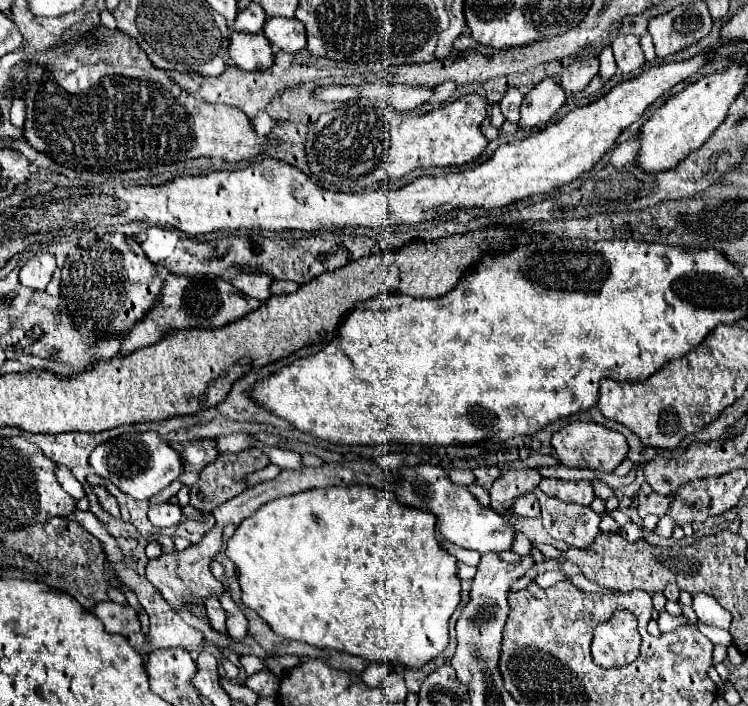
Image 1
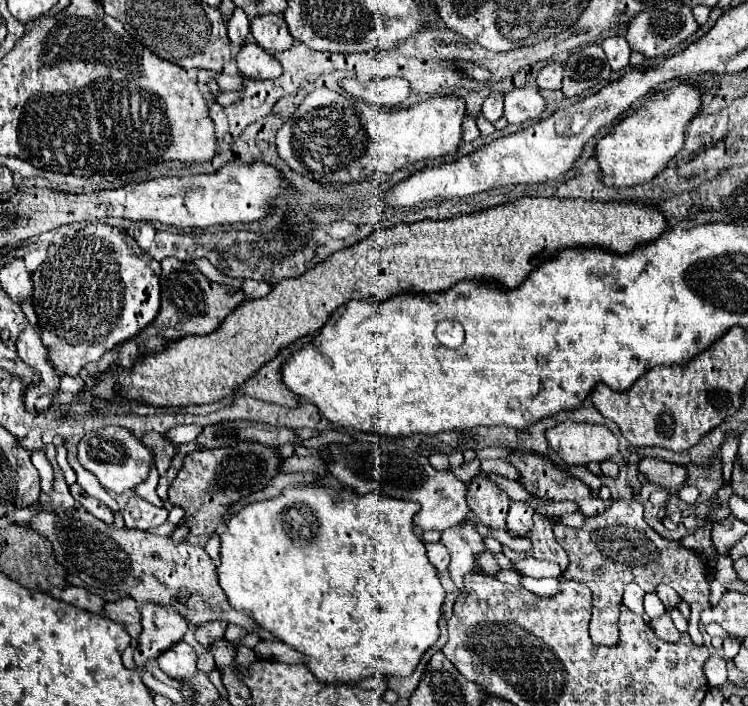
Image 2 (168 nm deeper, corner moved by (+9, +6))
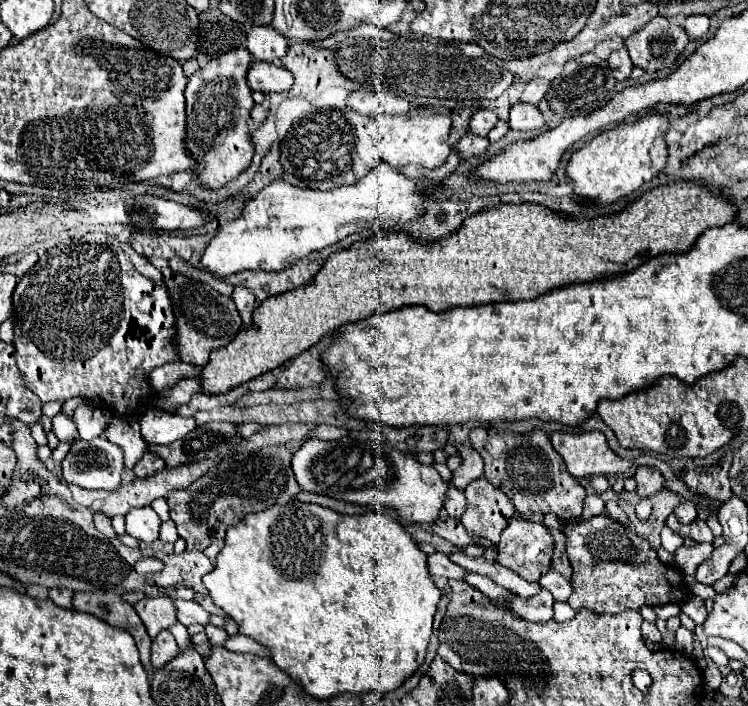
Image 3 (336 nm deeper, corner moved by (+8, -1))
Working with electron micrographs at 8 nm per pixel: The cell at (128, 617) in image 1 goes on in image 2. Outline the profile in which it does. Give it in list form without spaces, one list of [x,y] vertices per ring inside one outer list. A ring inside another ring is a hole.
[[[69,587],[69,589],[63,589],[61,591],[61,599],[79,607],[79,609],[85,609],[85,611],[91,611],[91,613],[103,613],[103,605],[107,603],[103,597],[99,595],[93,595],[89,593],[87,589],[83,587]]]

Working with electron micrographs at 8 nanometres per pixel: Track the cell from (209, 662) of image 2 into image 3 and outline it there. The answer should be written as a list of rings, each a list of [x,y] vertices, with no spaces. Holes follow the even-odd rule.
[[[176,622],[176,624],[172,626],[172,630],[170,630],[170,632],[174,634],[174,638],[176,638],[176,642],[178,642],[178,646],[180,646],[180,648],[184,648],[186,644],[188,644],[188,646],[192,646],[192,644],[190,644],[190,634],[188,634],[186,626],[182,626],[180,622]]]

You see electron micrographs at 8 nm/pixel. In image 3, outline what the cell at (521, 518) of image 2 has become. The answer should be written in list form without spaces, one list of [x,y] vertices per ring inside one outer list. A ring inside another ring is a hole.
[[[514,516],[510,520],[508,528],[502,532],[496,552],[498,552],[496,564],[516,572],[518,576],[522,576],[528,582],[538,582],[540,576],[544,576],[550,570],[550,562],[552,562],[552,554],[554,554],[554,538],[544,524]]]

